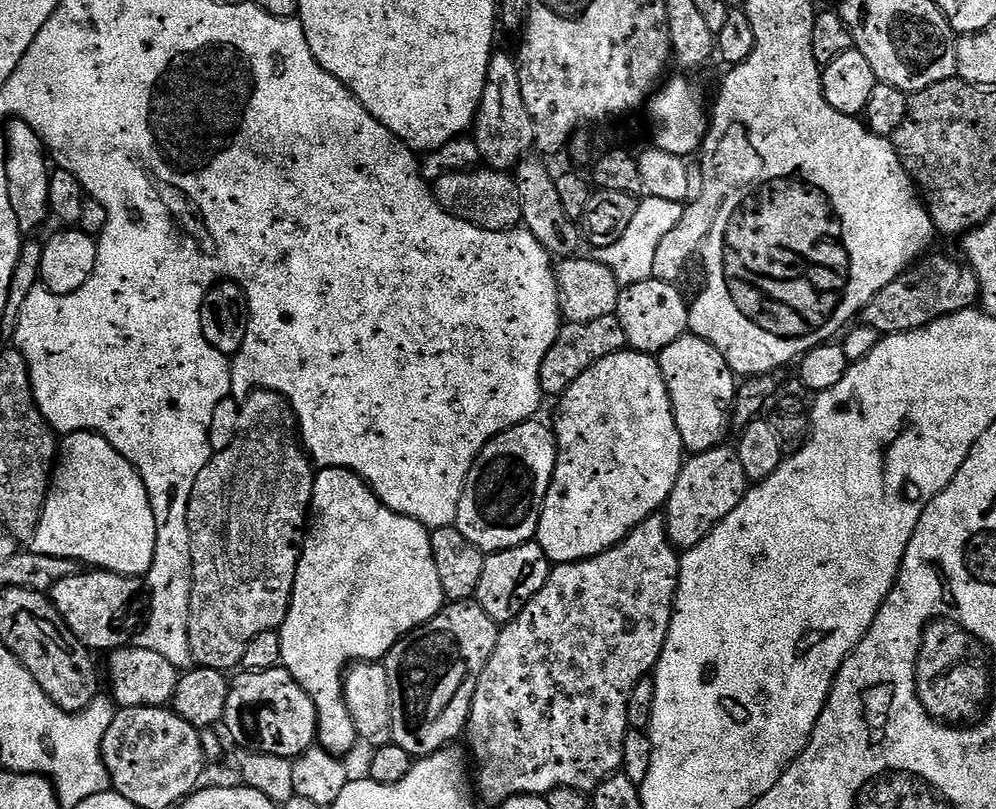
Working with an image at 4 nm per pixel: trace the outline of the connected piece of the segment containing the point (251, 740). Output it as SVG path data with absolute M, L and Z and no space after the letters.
M283 666L261 672L241 671L239 675L237 680L229 683L226 714L222 721L222 728L232 735L233 745L292 762L317 743L318 718L314 702L310 702L310 694L302 690Z

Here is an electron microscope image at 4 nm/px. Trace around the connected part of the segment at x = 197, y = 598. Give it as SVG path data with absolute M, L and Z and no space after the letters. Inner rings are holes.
M263 390L250 393L240 405L238 434L234 438L234 442L230 442L230 446L226 450L215 453L212 460L206 462L202 474L198 474L198 482L194 482L194 494L190 494L188 521L190 522L192 593L190 594L190 614L188 615L188 637L190 638L192 659L199 667L213 668L222 673L227 673L229 671L228 668L239 669L242 662L242 654L246 654L246 646L253 638L263 632L277 631L283 626L286 614L290 610L290 598L294 590L296 567L300 561L300 552L304 548L306 529L310 523L310 509L316 474L317 469L314 467L308 453L304 451L296 415L289 397Z

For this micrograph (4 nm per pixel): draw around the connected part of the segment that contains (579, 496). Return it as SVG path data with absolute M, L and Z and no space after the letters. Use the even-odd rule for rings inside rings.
M625 350L615 352L590 366L572 382L572 385L559 397L560 413L556 416L554 431L556 433L556 469L550 482L550 490L546 490L546 502L542 506L542 514L538 522L538 530L534 537L535 543L548 555L553 565L573 564L591 556L602 554L607 548L613 548L622 542L637 528L643 520L657 515L668 502L670 490L674 490L674 482L678 482L678 474L682 470L686 459L686 449L682 442L682 434L678 434L678 426L674 422L674 410L666 390L666 382L662 378L660 361L655 355L646 352L633 352Z

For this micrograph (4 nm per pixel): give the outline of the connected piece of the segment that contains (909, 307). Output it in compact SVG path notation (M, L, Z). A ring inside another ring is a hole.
M927 255L922 261L909 267L889 286L884 286L864 307L860 322L873 326L885 336L912 332L943 316L975 309L980 299L980 279L975 270L961 259L932 255Z

